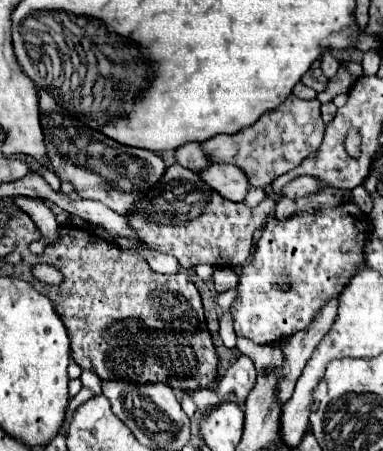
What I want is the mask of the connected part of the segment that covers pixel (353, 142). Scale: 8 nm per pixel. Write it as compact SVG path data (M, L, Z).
M351 129L351 131L349 131L349 135L347 135L347 139L345 139L347 153L349 153L349 155L353 155L353 157L357 157L357 155L359 155L359 143L361 143L359 133L357 133L355 129Z

